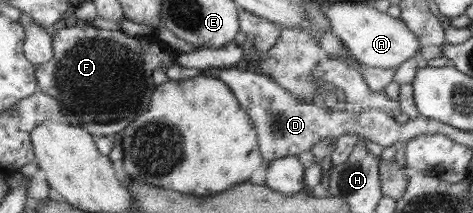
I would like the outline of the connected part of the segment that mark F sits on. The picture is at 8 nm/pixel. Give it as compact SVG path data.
M81 22L71 28L62 28L53 34L55 56L51 62L38 64L37 80L44 94L50 94L62 105L64 121L71 126L88 130L93 136L115 135L133 124L140 114L148 112L157 84L154 74L167 72L177 64L178 54L152 31L149 35L128 36L122 30L98 30L90 23Z

